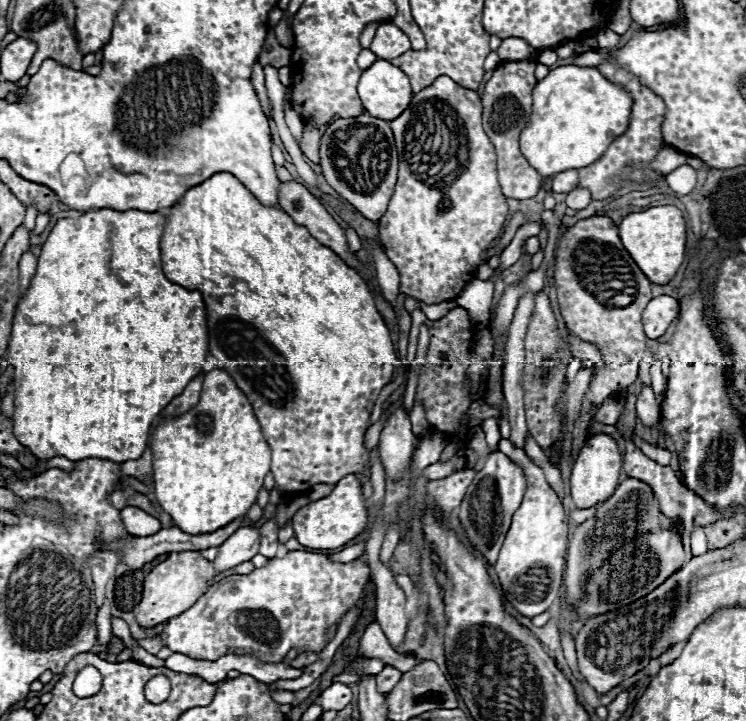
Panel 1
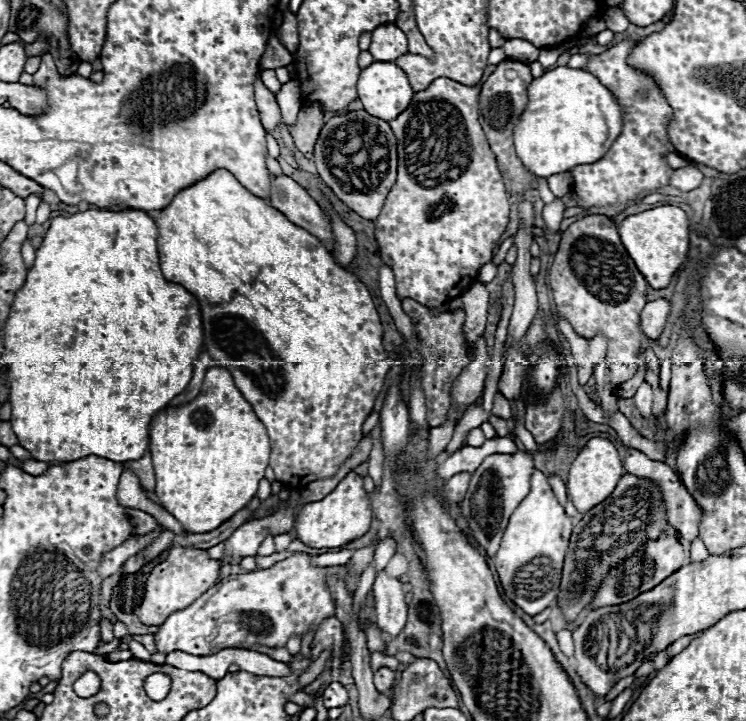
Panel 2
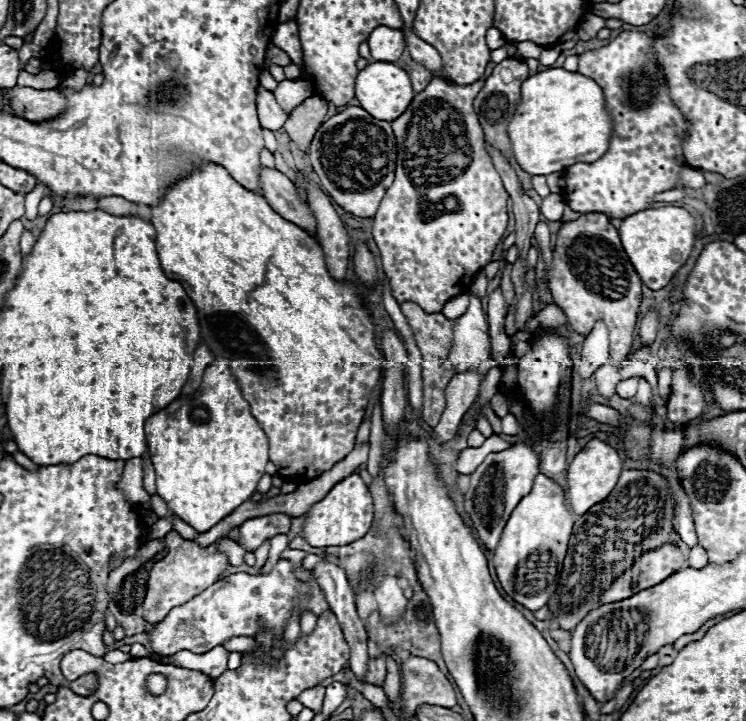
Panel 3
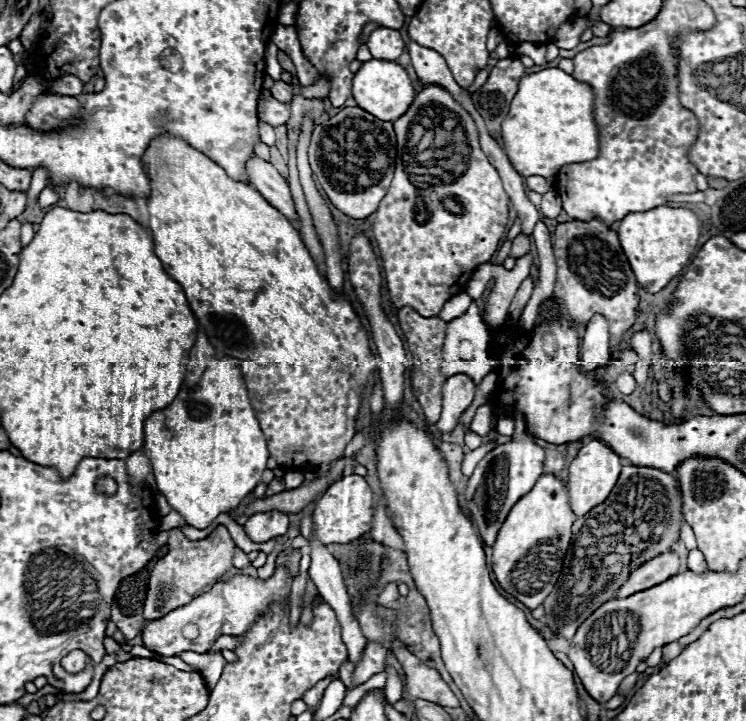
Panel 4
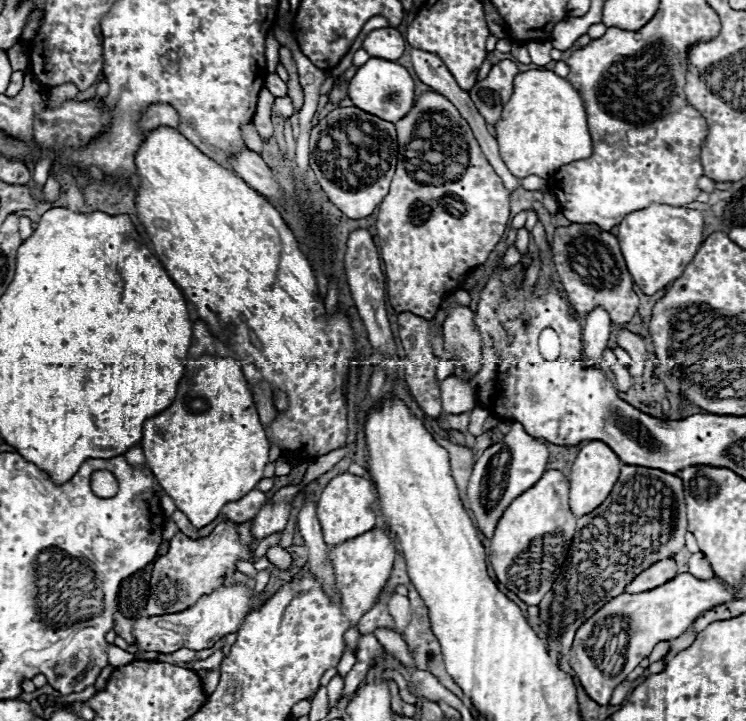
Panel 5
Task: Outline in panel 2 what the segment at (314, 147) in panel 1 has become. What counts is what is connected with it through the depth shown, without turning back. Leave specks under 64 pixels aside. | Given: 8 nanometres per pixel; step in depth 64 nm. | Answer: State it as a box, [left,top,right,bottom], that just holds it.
[290,104,326,160]

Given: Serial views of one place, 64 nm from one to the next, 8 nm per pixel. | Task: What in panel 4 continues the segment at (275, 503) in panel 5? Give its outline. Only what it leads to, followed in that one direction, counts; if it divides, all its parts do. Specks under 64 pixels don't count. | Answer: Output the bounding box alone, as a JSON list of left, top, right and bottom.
[244,512,288,544]

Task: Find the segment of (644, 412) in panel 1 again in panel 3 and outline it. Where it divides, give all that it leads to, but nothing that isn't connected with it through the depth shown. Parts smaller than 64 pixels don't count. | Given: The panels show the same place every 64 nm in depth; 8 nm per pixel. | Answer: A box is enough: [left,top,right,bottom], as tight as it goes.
[634,378,652,406]

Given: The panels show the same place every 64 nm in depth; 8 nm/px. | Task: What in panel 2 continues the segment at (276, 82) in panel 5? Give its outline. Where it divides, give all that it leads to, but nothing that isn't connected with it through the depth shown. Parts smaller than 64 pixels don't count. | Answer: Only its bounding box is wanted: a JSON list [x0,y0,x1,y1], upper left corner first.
[278,80,302,126]

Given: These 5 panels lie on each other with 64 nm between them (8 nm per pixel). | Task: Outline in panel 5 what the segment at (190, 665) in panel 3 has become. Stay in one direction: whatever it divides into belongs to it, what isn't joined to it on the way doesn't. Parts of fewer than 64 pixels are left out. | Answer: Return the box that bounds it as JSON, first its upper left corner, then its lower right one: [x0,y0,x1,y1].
[156,648,220,694]

